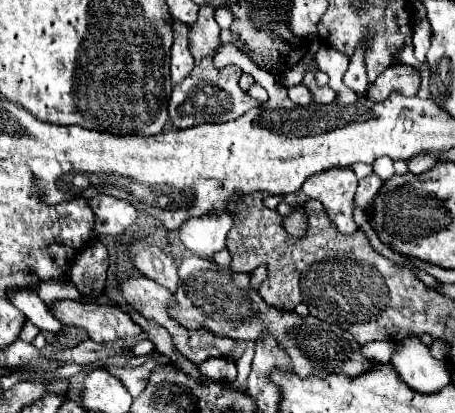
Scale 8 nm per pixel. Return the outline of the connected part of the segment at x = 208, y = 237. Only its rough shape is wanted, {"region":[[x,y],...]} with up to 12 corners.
{"region":[[227,211],[181,225],[183,245],[201,257],[225,249]]}

